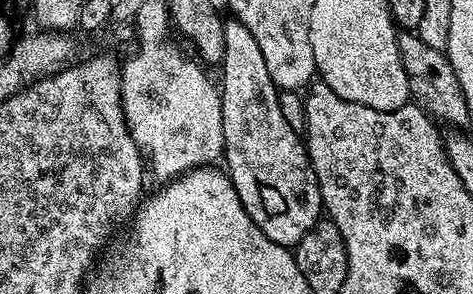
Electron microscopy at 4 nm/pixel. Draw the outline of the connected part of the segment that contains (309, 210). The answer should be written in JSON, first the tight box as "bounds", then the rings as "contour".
{"bounds":[220,18,323,249],"contour":[[[227,18],[223,22],[224,55],[220,64],[220,94],[222,96],[222,124],[224,125],[225,170],[230,176],[232,185],[242,202],[242,210],[251,223],[256,224],[272,242],[279,243],[287,249],[300,242],[304,233],[308,233],[318,223],[323,214],[322,194],[318,188],[318,178],[310,164],[310,154],[306,151],[303,136],[294,131],[284,121],[278,104],[279,88],[274,86],[264,65],[264,55],[252,33],[239,19]]]}

